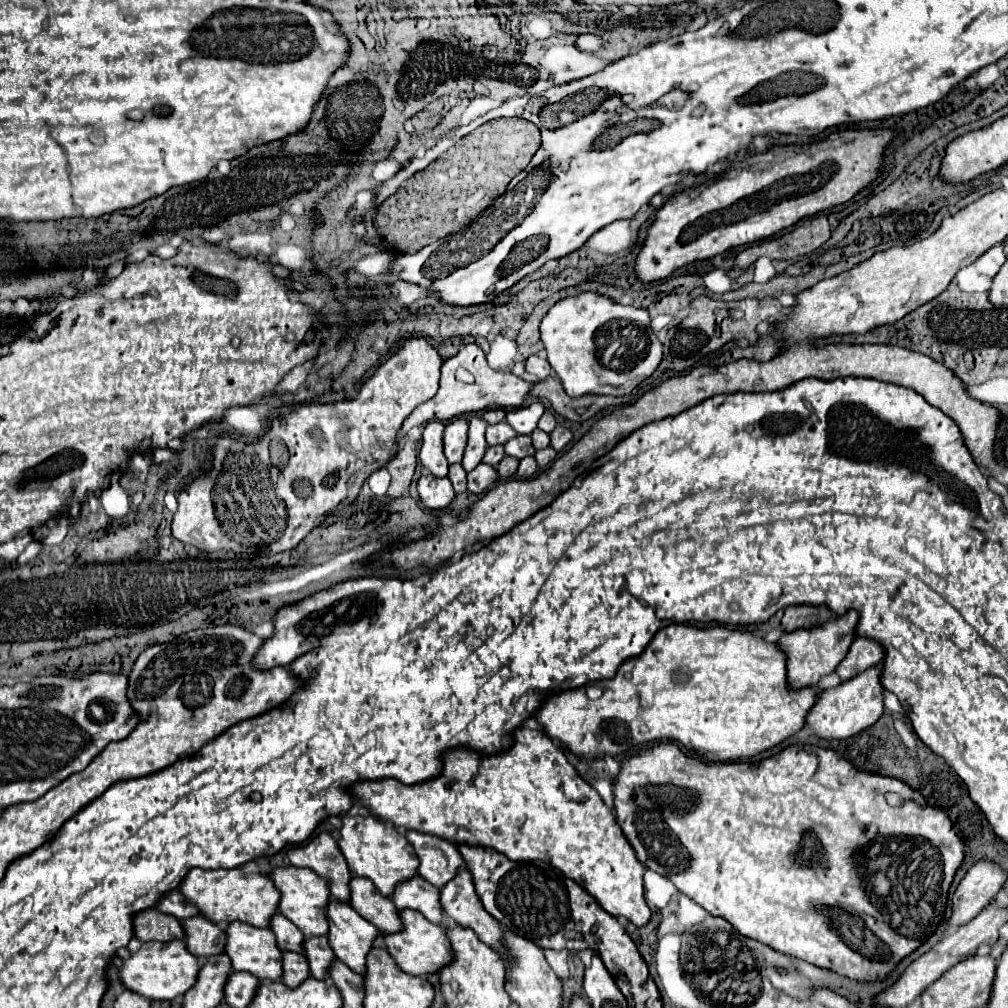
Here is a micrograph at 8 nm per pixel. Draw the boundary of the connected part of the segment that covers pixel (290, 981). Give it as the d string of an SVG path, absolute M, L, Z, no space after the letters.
M291 950L283 952L283 984L297 988L309 976L309 964L303 954L293 954Z

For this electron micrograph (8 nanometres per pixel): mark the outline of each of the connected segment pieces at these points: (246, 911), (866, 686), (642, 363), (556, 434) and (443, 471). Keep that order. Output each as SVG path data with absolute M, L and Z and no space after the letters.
M191 868L183 882L179 884L179 892L185 894L185 898L197 906L199 914L209 918L215 924L229 924L233 920L253 924L259 928L269 926L269 918L277 912L279 904L279 892L265 878L263 874L245 874L239 868L233 870L203 870L203 868Z
M873 666L863 674L857 674L855 678L841 682L835 688L825 688L807 712L805 728L809 728L813 736L821 740L843 740L875 724L883 714L883 686L879 682L879 674L881 668Z
M581 292L559 300L545 314L539 330L549 362L539 356L529 356L525 370L543 380L553 368L569 396L629 394L639 382L653 374L663 358L663 346L649 326L647 310L617 304L595 292Z
M557 426L549 436L551 436L551 446L553 446L557 452L563 450L563 448L571 442L571 438L573 438L571 432L569 432L567 428L563 428L563 426Z
M429 422L423 428L423 438L421 438L421 450L419 450L419 460L421 464L433 474L433 476L447 476L447 458L443 454L443 422Z

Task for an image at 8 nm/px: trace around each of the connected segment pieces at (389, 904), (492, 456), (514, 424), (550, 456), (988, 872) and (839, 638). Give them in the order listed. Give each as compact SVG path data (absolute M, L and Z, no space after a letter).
M353 876L349 882L351 898L349 904L371 924L375 924L381 932L393 934L401 930L401 920L397 916L397 908L391 898L385 898L373 882L367 878L357 878Z
M489 446L487 452L485 452L485 456L483 456L483 462L485 464L491 464L491 466L497 466L503 456L505 456L503 446Z
M533 402L529 406L521 406L507 412L507 422L517 434L531 434L537 428L541 414L545 412L541 402Z
M551 446L535 452L535 460L537 460L537 464L539 464L541 468L547 468L555 458L557 458L557 452L555 452Z
M979 860L973 864L953 892L953 910L947 918L945 930L957 928L975 918L1001 890L1005 878L1005 872L993 862Z
M847 612L843 618L835 618L819 628L807 630L795 630L795 632L783 632L777 640L777 646L787 656L787 686L789 688L807 688L811 684L817 684L823 676L831 674L835 666L843 660L847 654L851 642L853 642L853 628L857 624L857 612Z

